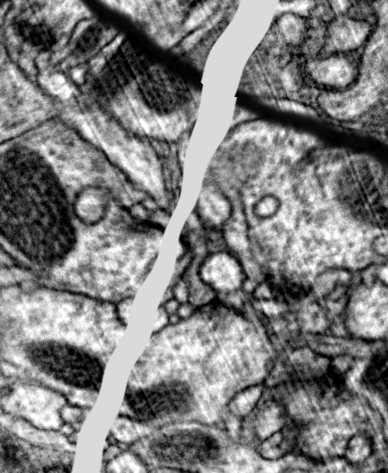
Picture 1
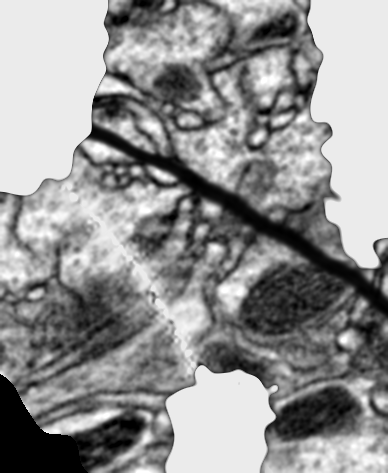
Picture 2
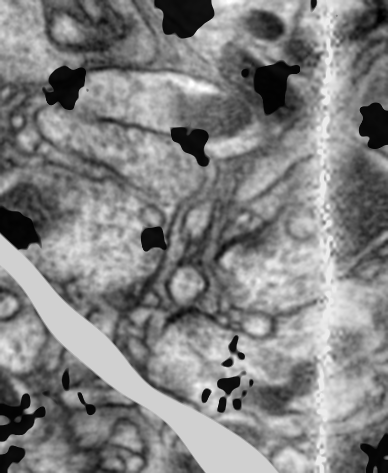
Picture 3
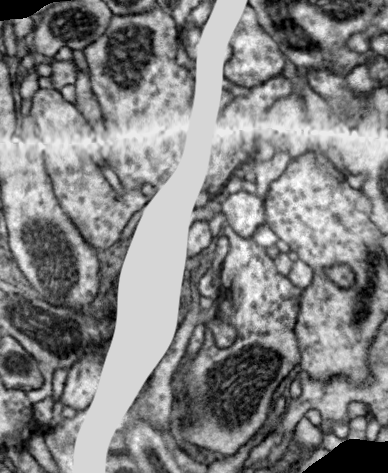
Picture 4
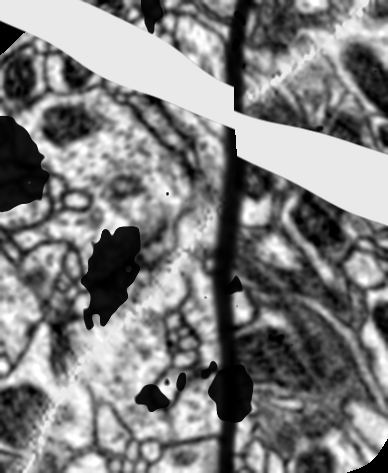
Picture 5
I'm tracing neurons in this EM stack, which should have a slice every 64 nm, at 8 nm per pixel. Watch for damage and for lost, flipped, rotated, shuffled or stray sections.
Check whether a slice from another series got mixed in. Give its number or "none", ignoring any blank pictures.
none

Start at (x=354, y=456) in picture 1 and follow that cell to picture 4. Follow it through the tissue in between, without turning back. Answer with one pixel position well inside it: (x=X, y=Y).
(x=386, y=44)

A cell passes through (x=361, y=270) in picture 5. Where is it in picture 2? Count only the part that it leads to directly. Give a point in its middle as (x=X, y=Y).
(x=164, y=424)

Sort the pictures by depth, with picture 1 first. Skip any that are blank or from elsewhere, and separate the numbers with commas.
1, 3, 4, 5, 2

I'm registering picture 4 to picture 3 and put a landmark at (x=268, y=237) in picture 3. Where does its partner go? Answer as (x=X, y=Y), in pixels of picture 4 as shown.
(x=224, y=308)

